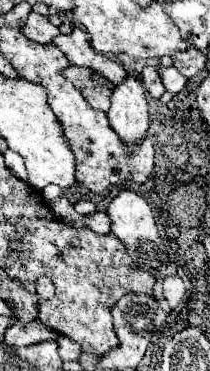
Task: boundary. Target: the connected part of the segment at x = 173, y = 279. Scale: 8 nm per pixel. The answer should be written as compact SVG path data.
M177 275L166 277L163 281L163 293L167 301L170 301L172 310L176 310L184 300L187 288L184 281Z

